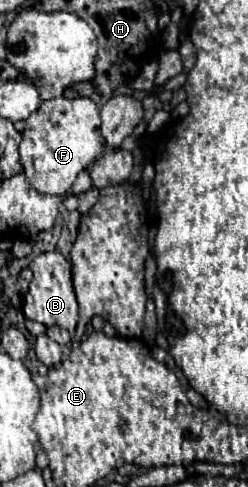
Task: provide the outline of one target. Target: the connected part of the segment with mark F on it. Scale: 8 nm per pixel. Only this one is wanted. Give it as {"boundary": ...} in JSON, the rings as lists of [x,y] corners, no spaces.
{"boundary":[[[52,98],[48,102],[42,104],[42,108],[38,112],[34,112],[28,120],[26,120],[26,130],[22,132],[22,144],[20,144],[20,158],[22,158],[22,166],[24,166],[24,174],[28,178],[28,182],[32,184],[32,188],[36,188],[42,194],[66,194],[78,172],[90,168],[90,164],[104,152],[104,138],[100,134],[100,114],[98,114],[98,106],[90,100],[90,98]]]}

